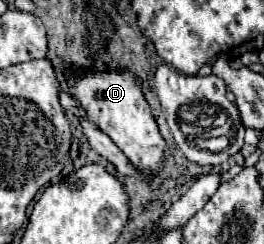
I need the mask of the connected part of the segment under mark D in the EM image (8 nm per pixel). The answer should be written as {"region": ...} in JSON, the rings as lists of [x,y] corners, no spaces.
{"region":[[[93,72],[81,78],[71,76],[69,88],[75,100],[83,106],[87,118],[99,126],[121,150],[123,154],[143,172],[153,172],[161,166],[165,140],[159,134],[159,128],[151,116],[151,110],[139,90],[137,78],[129,72]]]}

